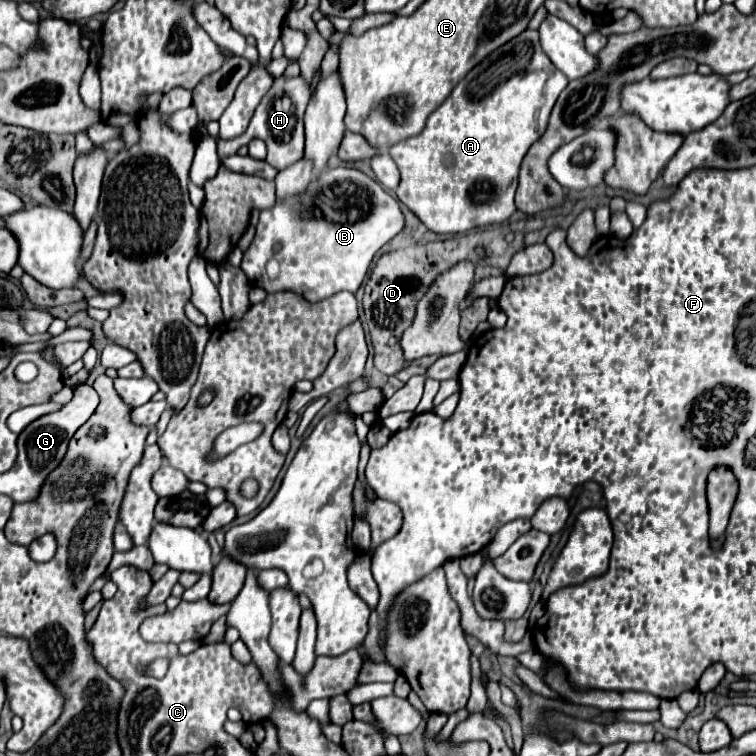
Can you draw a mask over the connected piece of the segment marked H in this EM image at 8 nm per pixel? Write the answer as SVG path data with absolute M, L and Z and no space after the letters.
M278 76L274 78L274 84L270 86L268 94L260 100L252 120L250 120L250 126L248 130L234 138L234 140L218 140L218 156L232 156L238 152L240 146L246 146L250 140L254 138L260 138L266 142L266 148L268 148L268 164L276 170L282 170L282 168L288 168L290 164L298 162L302 156L304 156L304 110L306 110L306 104L310 100L310 84L302 78L302 76L296 76L296 78L286 78L286 76Z

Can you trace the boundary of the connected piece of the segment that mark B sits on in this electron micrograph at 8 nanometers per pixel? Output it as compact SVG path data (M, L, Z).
M354 168L324 170L312 178L302 194L278 200L272 208L260 212L256 236L242 258L242 270L246 272L252 286L258 286L268 294L294 292L314 304L342 290L356 292L368 272L374 254L402 228L404 216L398 202L372 178Z

